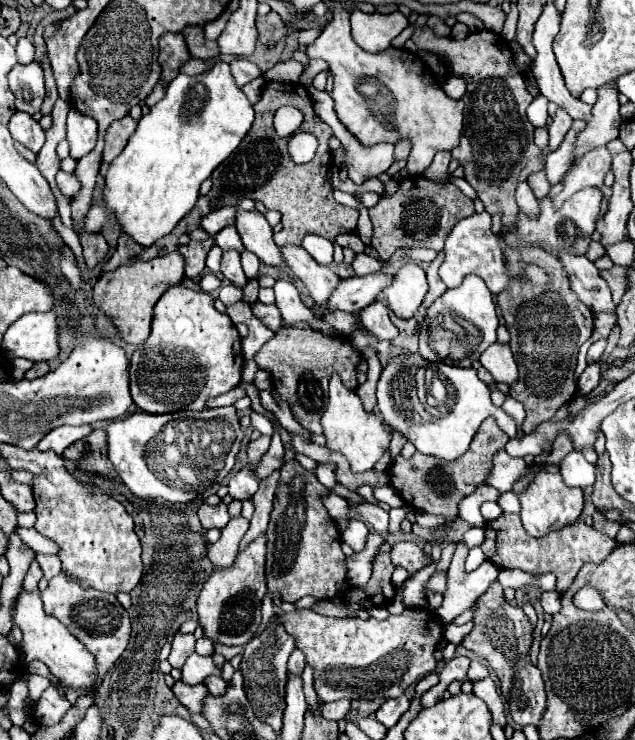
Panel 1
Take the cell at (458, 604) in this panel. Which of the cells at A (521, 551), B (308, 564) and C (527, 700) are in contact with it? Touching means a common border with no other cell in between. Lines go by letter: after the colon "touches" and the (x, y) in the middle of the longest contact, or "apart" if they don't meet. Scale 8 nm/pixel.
A: touches (492, 563)
B: apart
C: touches (486, 591)

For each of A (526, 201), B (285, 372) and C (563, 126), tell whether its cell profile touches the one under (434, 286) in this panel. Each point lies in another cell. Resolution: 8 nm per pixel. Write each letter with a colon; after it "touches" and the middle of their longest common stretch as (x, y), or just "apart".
A: apart
B: apart
C: apart

